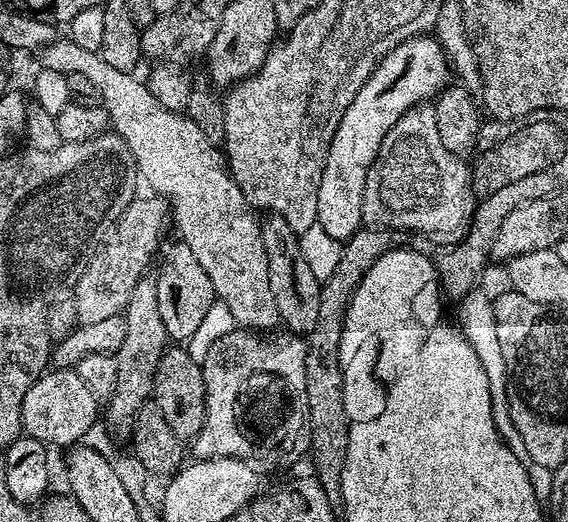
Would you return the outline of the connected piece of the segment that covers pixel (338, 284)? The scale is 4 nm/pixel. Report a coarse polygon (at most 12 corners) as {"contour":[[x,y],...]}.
{"contour":[[360,227],[319,287],[309,341],[313,476],[343,500],[349,447],[339,344],[347,305],[392,234]]}

